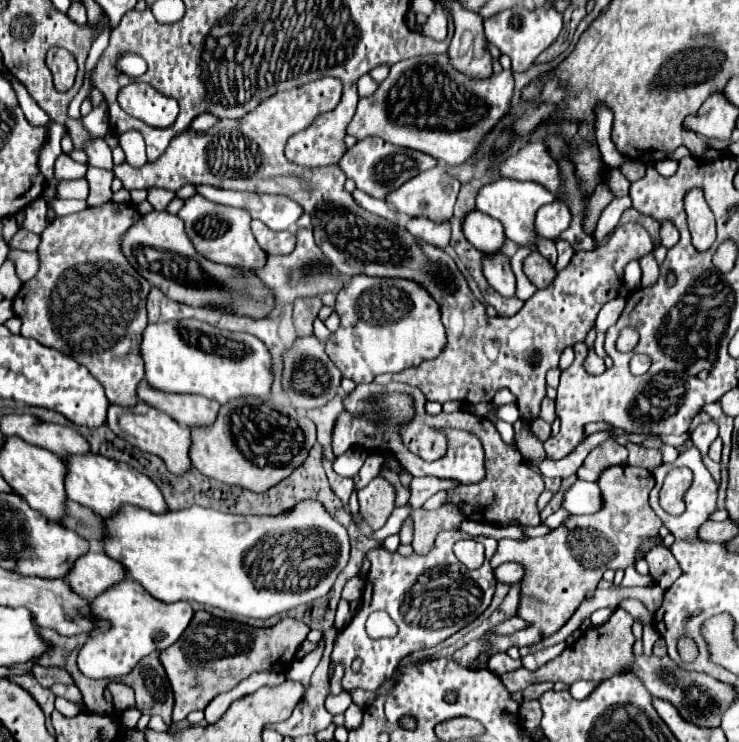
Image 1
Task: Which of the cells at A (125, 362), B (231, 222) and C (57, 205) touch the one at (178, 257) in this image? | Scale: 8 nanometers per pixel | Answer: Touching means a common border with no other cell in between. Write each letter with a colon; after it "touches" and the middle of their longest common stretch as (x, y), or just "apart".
A: touches (126, 257)
B: touches (200, 253)
C: apart

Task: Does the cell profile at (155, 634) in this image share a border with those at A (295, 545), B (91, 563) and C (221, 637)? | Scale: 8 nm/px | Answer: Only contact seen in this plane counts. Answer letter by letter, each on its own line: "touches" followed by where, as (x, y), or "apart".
A: touches (155, 596)
B: touches (109, 588)
C: touches (182, 633)

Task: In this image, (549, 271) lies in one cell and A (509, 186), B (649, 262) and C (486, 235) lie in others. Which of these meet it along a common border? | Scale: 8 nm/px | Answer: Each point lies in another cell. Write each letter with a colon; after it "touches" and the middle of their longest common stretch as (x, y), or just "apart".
A: touches (543, 256)
B: apart
C: apart

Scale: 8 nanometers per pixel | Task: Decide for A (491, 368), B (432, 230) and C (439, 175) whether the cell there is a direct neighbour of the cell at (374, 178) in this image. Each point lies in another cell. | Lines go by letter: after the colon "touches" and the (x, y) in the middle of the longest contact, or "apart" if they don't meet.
A: touches (342, 170)
B: apart
C: touches (410, 179)

